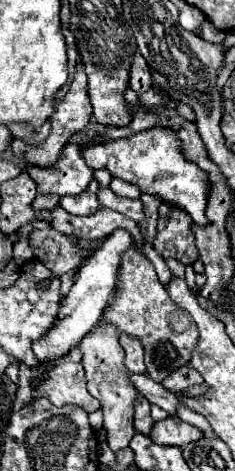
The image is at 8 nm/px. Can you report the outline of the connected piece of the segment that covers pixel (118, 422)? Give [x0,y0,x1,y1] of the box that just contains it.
[78,322,136,452]

